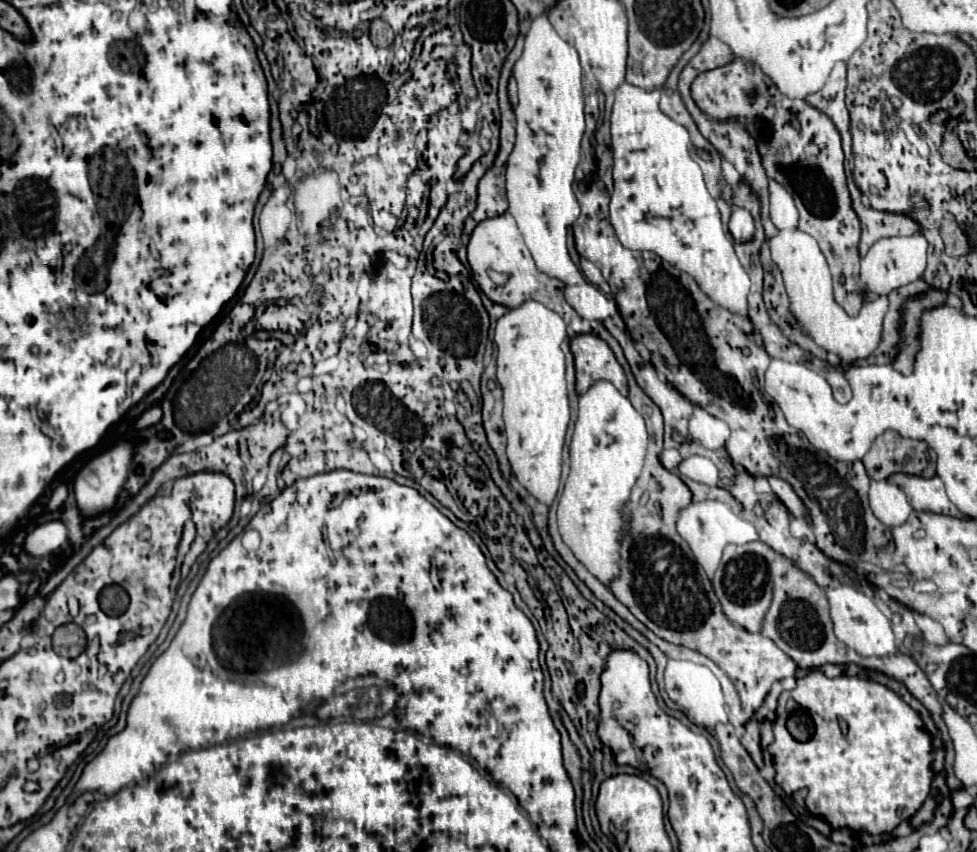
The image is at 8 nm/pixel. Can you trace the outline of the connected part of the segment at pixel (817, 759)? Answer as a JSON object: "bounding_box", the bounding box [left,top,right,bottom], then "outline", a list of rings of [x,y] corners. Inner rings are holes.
{"bounding_box":[768,670,934,836],"outline":[[[812,670],[804,678],[798,678],[790,696],[792,698],[780,700],[778,704],[774,742],[768,746],[768,752],[774,762],[776,784],[788,794],[800,814],[816,816],[834,830],[850,828],[854,832],[880,836],[892,832],[902,820],[912,818],[920,810],[930,794],[934,778],[932,738],[924,728],[920,714],[896,692],[864,678],[850,678],[846,674],[826,678],[820,670]]]}

